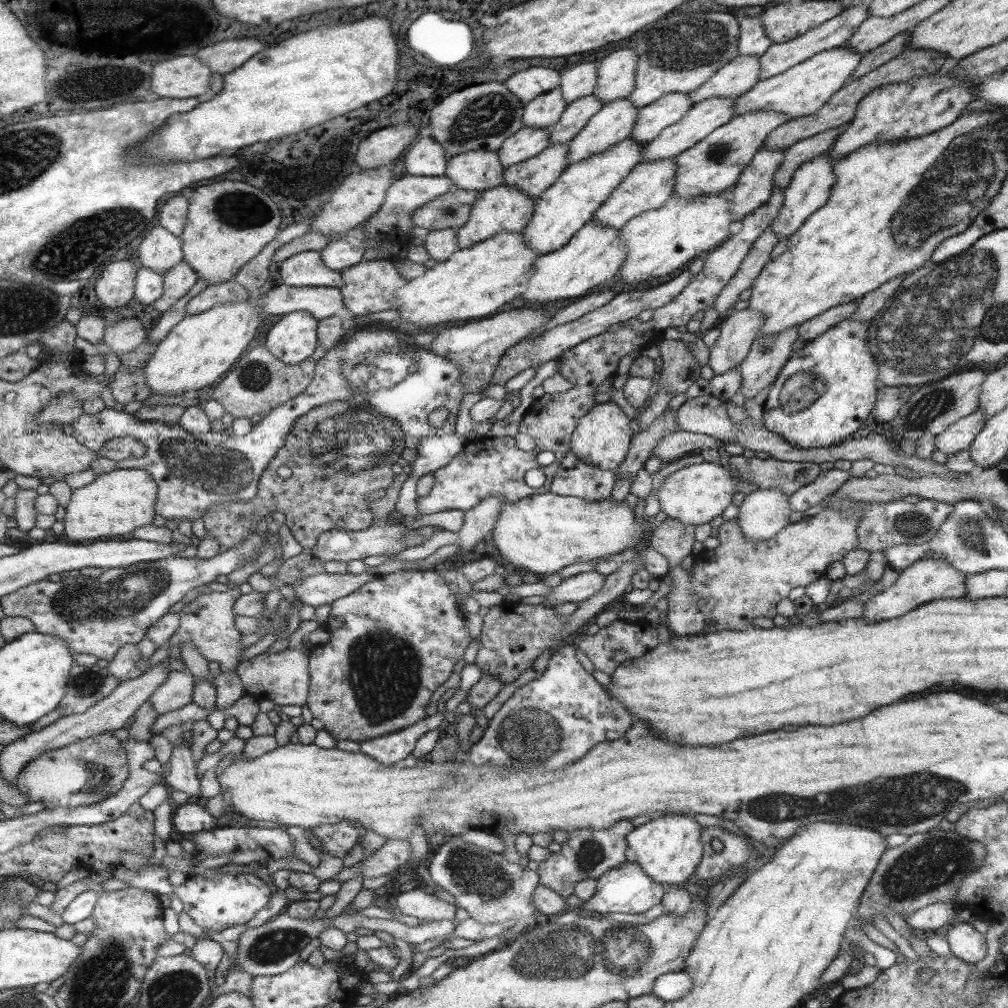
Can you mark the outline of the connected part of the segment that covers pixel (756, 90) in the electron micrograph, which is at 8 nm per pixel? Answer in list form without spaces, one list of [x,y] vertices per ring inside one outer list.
[[[840,46],[832,50],[818,52],[812,58],[772,76],[772,78],[759,80],[753,89],[738,97],[737,106],[735,106],[736,116],[758,112],[758,110],[776,110],[780,114],[789,115],[792,120],[810,116],[820,110],[830,100],[830,97],[834,96],[834,93],[845,88],[850,76],[857,72],[863,55],[858,54],[852,48]]]

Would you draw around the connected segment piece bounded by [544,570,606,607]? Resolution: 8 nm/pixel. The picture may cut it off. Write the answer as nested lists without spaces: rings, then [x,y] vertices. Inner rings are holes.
[[[598,571],[582,572],[563,579],[560,585],[552,588],[544,600],[552,606],[563,602],[582,602],[594,595],[598,589],[602,589],[606,576]]]

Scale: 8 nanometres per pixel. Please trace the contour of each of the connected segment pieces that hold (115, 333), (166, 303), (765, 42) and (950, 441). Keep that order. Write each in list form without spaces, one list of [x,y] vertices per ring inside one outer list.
[[[140,320],[116,321],[107,328],[106,343],[111,347],[114,355],[122,356],[134,352],[149,336],[149,330],[143,327]]]
[[[184,260],[165,273],[165,294],[153,302],[154,310],[166,312],[197,284],[198,274]]]
[[[761,16],[740,18],[740,56],[762,56],[773,46],[773,40],[769,38],[765,30],[765,24]]]
[[[976,410],[964,418],[960,418],[944,433],[936,435],[936,450],[940,450],[942,454],[948,454],[948,457],[960,450],[969,450],[976,435],[984,428],[986,420],[982,410]]]

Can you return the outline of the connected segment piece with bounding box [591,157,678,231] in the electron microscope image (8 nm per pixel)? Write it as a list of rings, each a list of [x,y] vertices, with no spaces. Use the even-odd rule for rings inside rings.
[[[676,157],[662,158],[662,160],[652,160],[652,162],[641,162],[634,168],[608,201],[594,214],[591,221],[601,223],[604,227],[613,227],[615,230],[621,229],[632,221],[635,217],[650,210],[662,209],[665,203],[674,196],[673,192],[677,186],[678,164]]]

